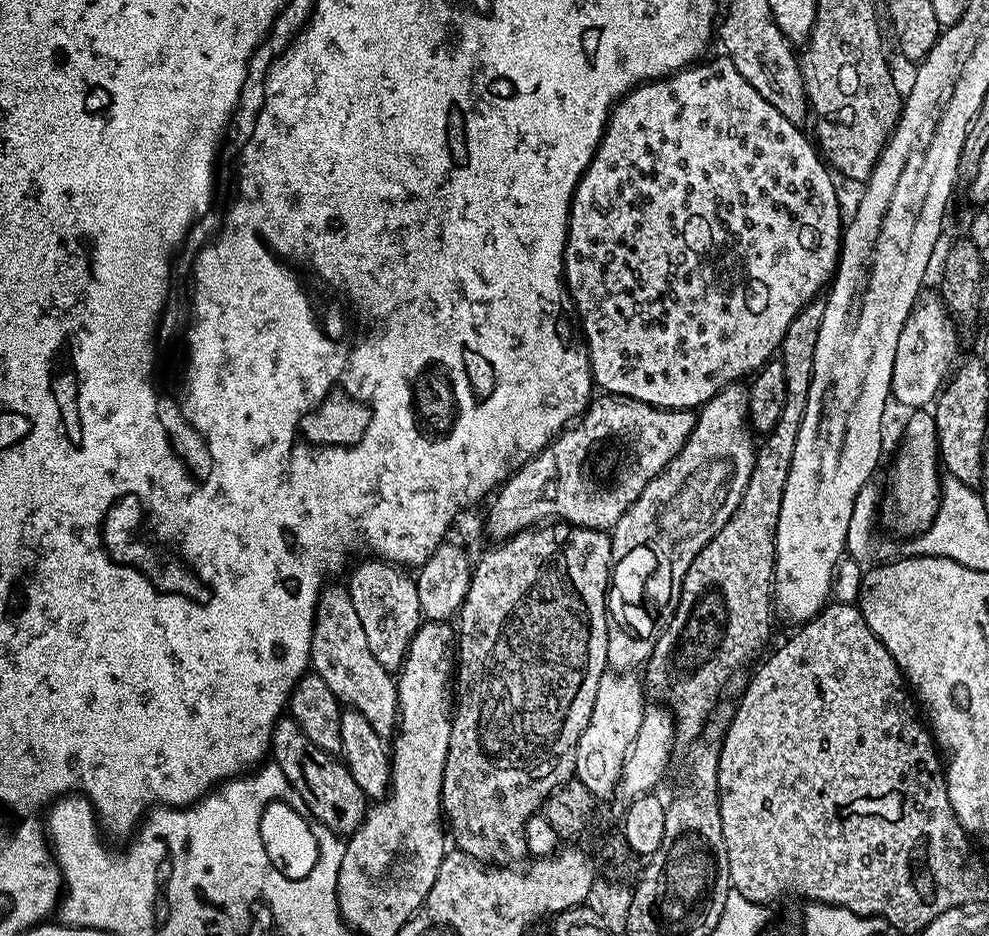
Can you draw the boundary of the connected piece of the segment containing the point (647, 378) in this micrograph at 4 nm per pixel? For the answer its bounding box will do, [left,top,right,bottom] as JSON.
[564,58,842,409]

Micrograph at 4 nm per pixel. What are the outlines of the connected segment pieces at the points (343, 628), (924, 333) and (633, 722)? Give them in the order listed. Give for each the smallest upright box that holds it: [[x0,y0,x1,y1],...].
[[310,583,398,737],[891,299,956,410],[575,671,646,798]]

